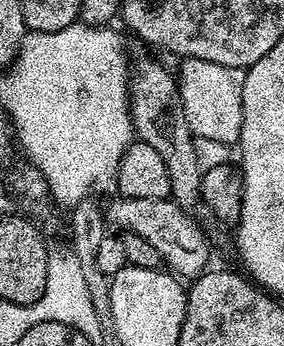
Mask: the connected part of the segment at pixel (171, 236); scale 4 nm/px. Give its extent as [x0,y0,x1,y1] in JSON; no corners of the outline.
[103,195,210,278]

